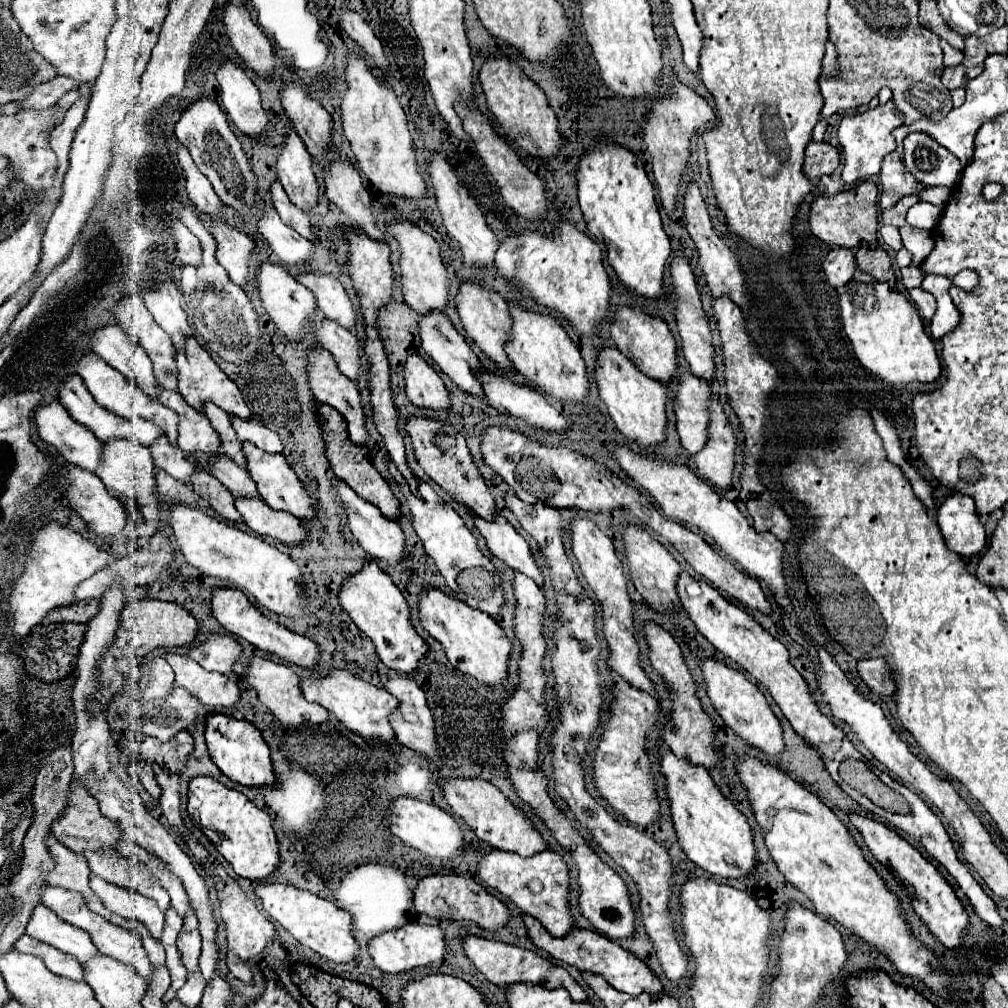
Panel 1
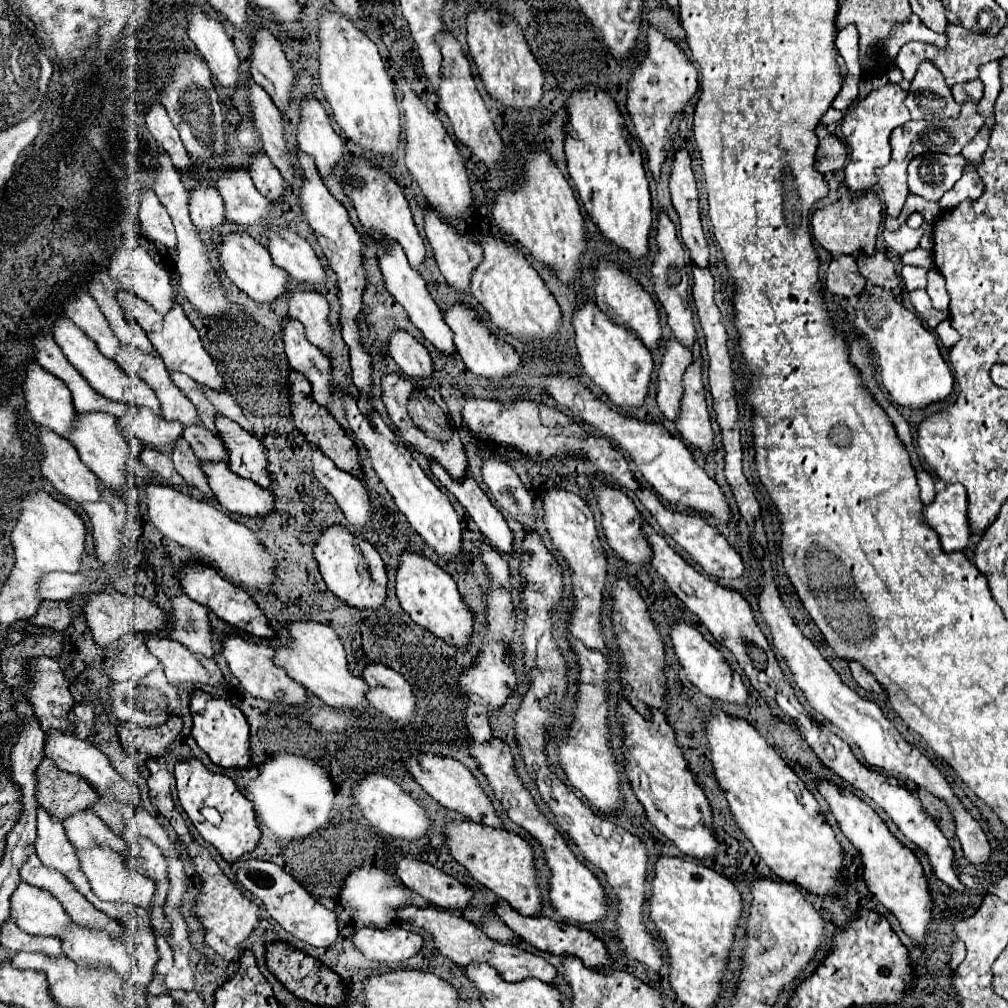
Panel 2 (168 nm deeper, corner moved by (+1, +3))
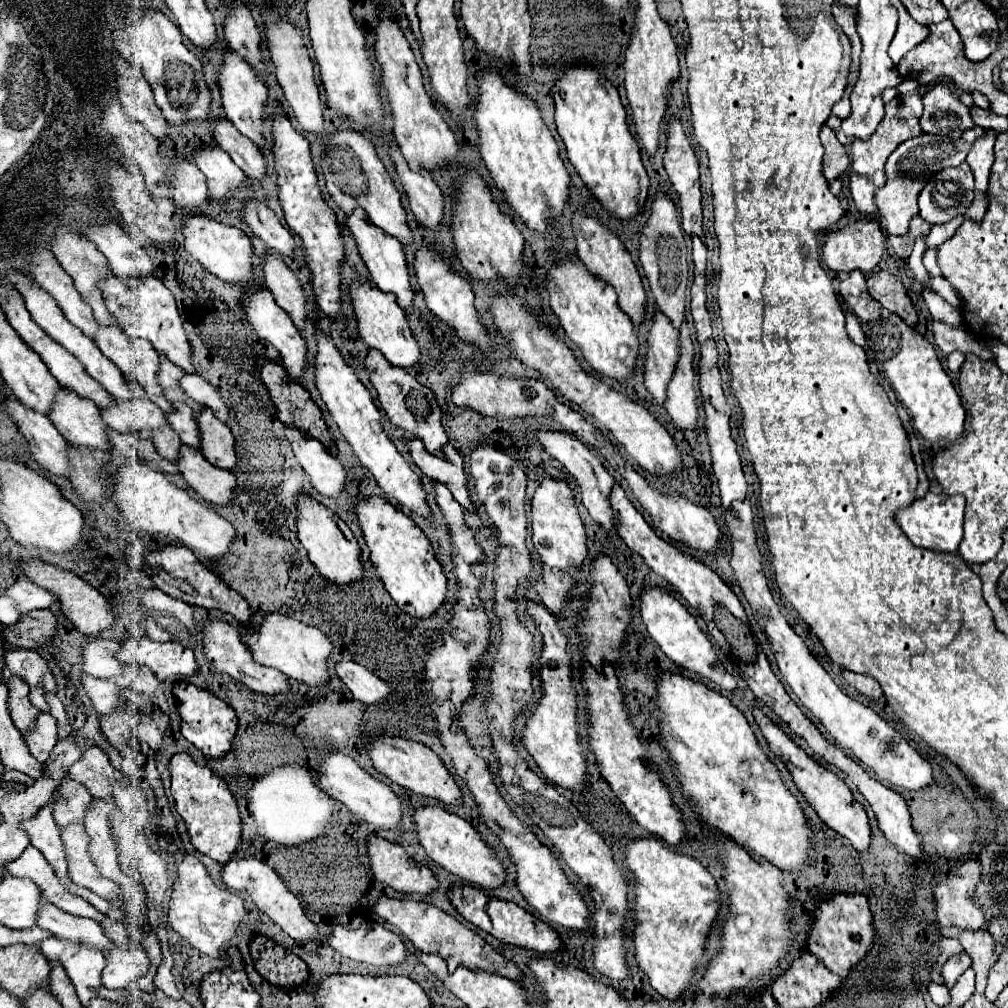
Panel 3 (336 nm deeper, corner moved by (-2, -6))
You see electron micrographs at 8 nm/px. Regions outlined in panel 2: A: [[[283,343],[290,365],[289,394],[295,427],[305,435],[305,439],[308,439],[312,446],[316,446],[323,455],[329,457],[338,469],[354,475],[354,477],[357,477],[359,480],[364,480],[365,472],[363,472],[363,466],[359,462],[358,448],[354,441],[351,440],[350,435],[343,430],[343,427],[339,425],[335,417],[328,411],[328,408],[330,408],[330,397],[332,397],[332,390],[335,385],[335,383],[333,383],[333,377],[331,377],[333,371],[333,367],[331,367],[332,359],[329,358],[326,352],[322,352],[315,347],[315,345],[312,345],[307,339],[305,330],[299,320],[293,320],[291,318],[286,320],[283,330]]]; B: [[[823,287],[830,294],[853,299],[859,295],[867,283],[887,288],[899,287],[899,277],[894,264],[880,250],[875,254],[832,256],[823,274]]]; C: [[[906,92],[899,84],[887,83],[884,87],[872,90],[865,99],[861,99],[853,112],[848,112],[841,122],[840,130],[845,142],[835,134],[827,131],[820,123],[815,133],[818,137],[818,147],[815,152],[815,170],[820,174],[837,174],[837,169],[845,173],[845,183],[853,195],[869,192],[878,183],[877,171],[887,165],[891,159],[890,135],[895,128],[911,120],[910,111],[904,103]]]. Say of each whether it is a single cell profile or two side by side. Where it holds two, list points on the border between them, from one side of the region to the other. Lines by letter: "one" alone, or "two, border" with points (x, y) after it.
A: two, border (290, 370), (296, 370), (306, 378), (311, 388), (312, 397), (319, 404), (327, 408)
B: two, border (856, 255), (857, 270), (867, 282)
C: two, border (845, 142), (847, 159), (842, 171)

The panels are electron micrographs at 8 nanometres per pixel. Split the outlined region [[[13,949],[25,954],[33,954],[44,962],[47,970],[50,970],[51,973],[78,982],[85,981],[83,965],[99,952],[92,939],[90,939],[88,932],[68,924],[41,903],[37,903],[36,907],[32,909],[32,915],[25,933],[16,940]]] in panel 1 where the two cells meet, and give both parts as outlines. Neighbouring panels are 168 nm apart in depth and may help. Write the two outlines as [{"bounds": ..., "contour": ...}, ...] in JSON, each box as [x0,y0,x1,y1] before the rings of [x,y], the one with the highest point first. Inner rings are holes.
[{"bounds":[25,903,99,965],"contour":[[[37,903],[32,909],[25,934],[70,954],[81,965],[99,952],[88,932],[68,924],[41,903]]]},{"bounds":[13,933,85,981],"contour":[[[24,933],[22,937],[18,938],[13,949],[25,954],[33,954],[40,958],[46,965],[47,970],[50,970],[51,973],[59,974],[59,977],[70,978],[70,981],[85,981],[83,965],[76,958],[54,948],[54,946],[50,946],[50,944],[40,942],[40,940],[36,940],[28,936],[28,934]]]}]

